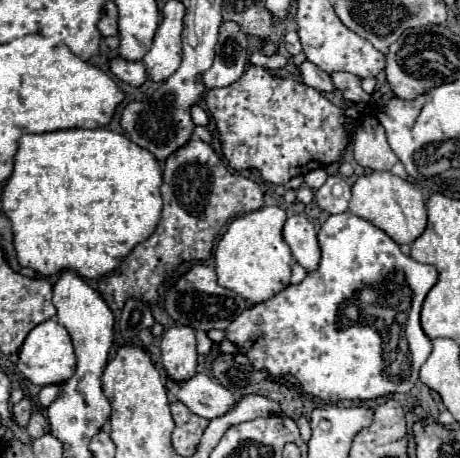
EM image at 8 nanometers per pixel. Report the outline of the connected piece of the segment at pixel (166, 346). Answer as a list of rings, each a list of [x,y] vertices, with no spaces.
[[[172,326],[164,332],[162,364],[172,380],[186,380],[196,374],[196,332],[190,326]]]

